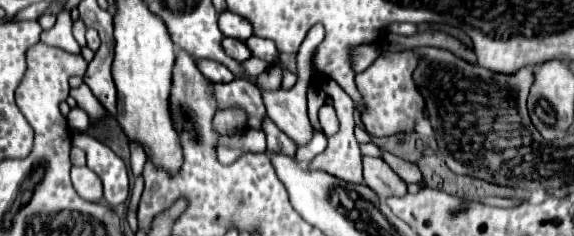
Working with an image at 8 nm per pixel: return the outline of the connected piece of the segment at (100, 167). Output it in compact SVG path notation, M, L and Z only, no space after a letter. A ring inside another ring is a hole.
M79 133L72 138L72 145L79 146L87 154L87 166L97 172L103 182L105 200L109 206L119 206L129 196L129 176L125 162L105 144L97 142L95 138Z

